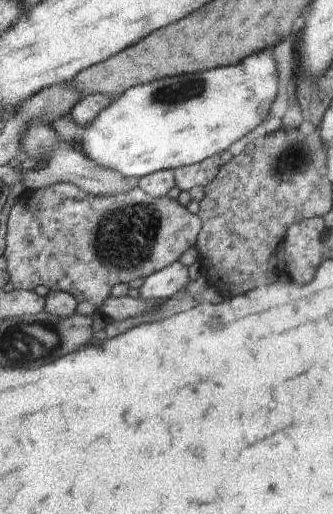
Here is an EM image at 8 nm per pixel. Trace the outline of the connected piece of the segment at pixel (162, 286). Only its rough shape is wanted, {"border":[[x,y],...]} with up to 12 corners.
{"border":[[177,261],[146,277],[139,298],[168,300],[190,282]]}

